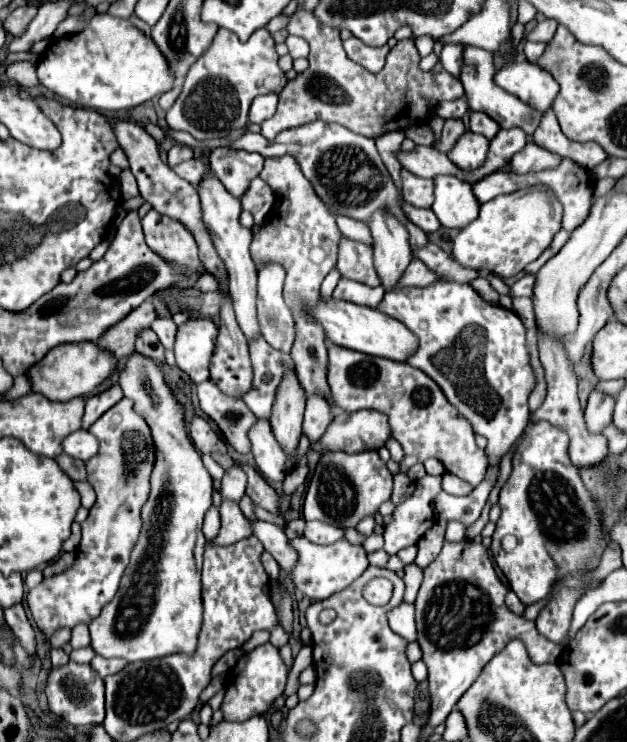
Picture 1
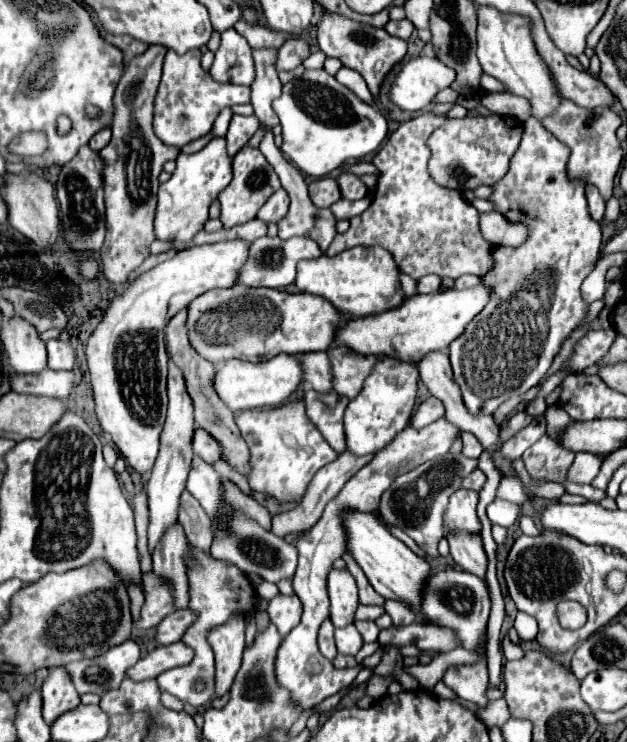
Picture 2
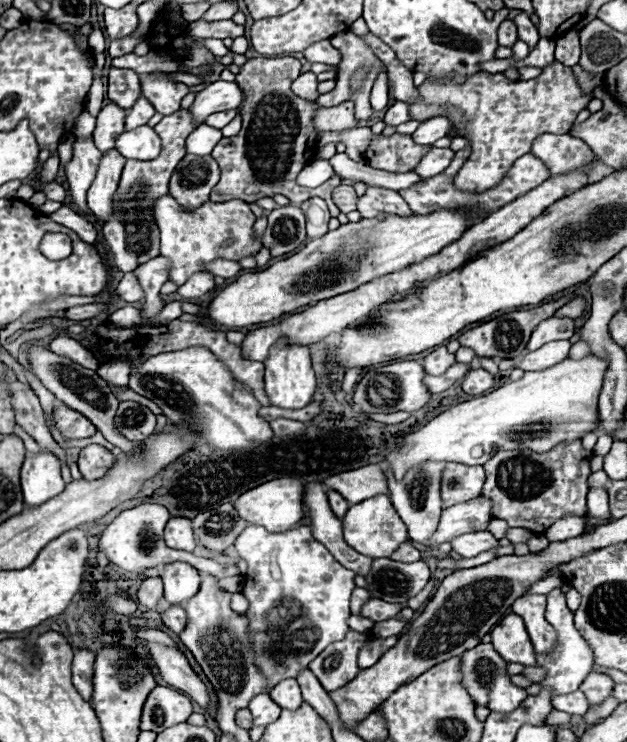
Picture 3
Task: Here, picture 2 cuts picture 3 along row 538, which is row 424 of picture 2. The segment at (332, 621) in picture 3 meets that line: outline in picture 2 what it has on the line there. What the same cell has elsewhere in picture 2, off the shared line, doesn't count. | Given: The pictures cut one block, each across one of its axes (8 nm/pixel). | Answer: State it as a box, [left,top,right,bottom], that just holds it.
[236,400,338,502]

